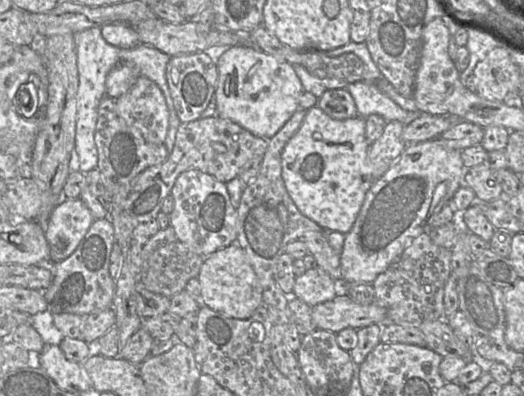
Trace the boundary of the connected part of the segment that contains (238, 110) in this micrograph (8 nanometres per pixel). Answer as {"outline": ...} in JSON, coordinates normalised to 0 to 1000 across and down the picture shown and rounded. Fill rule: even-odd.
{"outline":[[[441,116],[416,149],[416,212],[408,250],[416,293],[439,301],[498,348],[521,346],[571,275],[571,247],[580,230],[557,162],[527,146],[487,116]]]}

